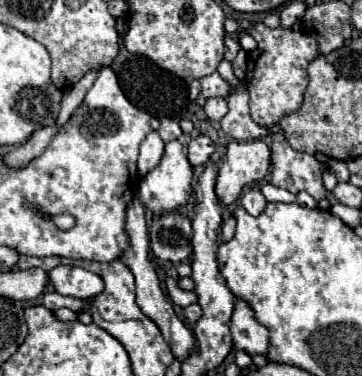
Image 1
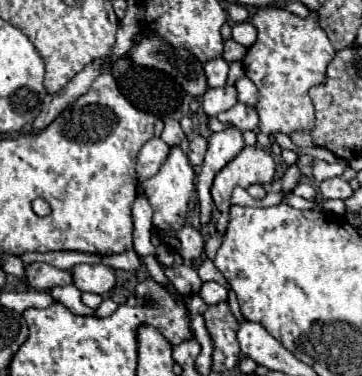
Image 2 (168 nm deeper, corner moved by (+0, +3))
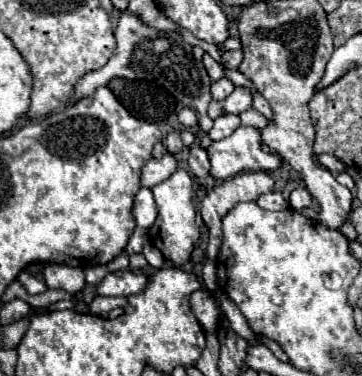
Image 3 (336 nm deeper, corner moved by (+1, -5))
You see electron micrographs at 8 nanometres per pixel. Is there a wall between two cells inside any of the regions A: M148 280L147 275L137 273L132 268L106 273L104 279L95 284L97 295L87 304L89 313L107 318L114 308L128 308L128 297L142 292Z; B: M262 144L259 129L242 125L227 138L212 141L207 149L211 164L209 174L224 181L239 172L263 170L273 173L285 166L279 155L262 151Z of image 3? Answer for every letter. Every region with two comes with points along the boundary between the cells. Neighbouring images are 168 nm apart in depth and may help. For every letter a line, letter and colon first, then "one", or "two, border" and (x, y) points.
A: two, border (96, 295), (120, 295), (127, 298)
B: one

